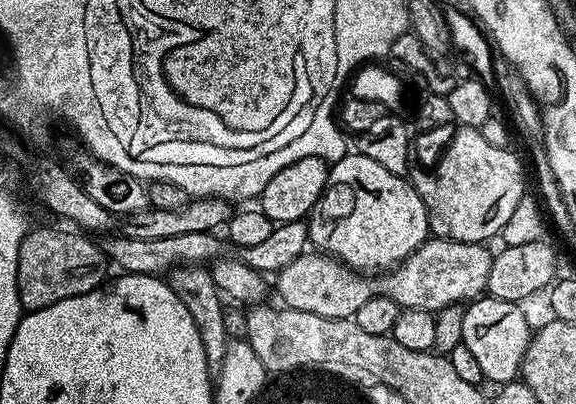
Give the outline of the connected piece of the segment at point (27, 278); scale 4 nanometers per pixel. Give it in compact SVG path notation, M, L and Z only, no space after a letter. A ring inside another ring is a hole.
M43 226L40 230L31 228L28 229L25 240L21 240L17 284L24 311L49 308L49 304L88 294L104 285L103 277L107 274L109 259L104 254L102 245L86 233L71 228L63 229L67 230L54 230L51 226Z

